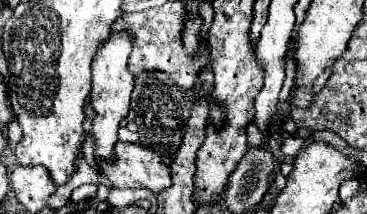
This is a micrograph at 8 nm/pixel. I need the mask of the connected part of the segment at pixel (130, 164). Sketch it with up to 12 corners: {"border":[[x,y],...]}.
{"border":[[117,142],[115,188],[169,188],[171,170],[141,144]]}

